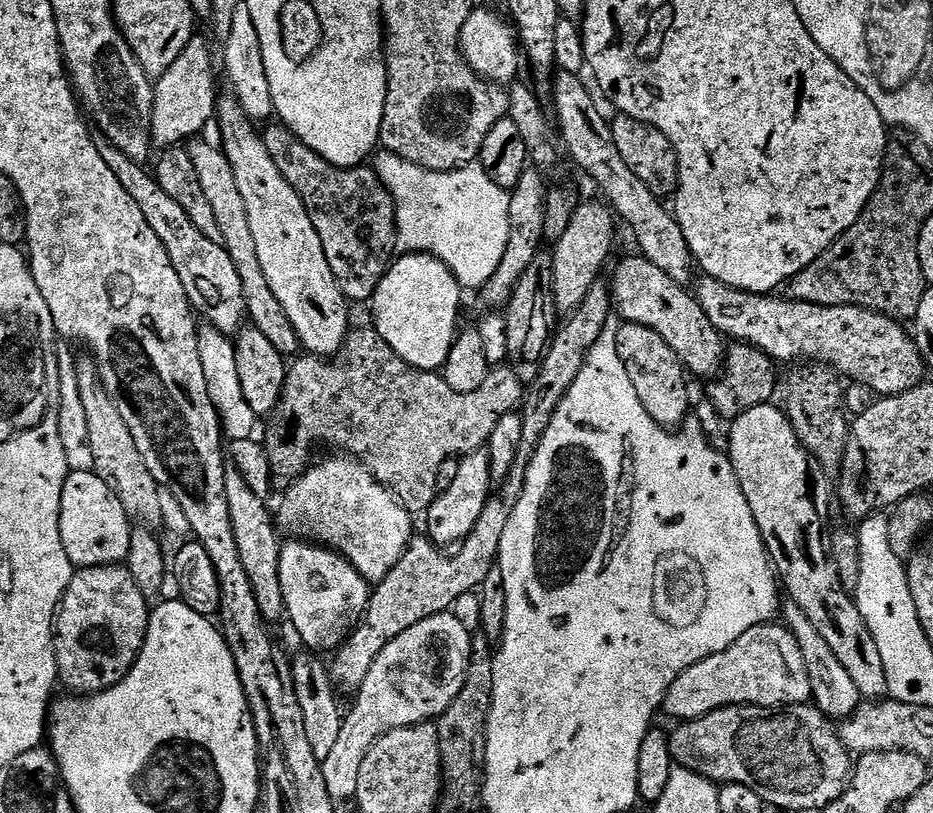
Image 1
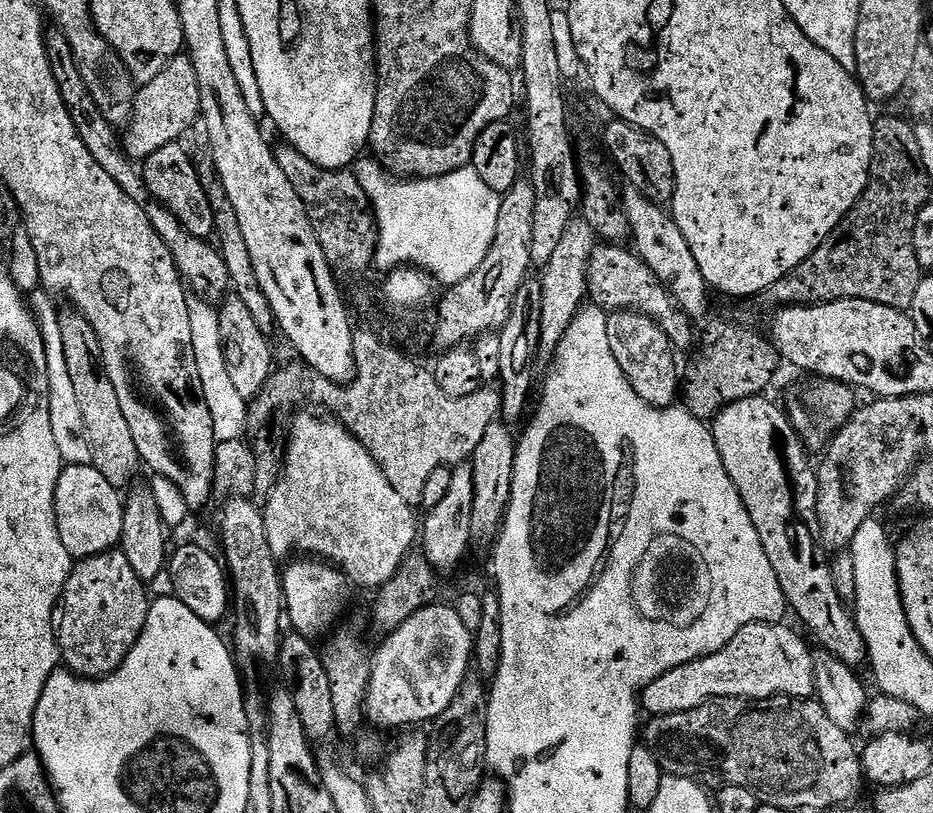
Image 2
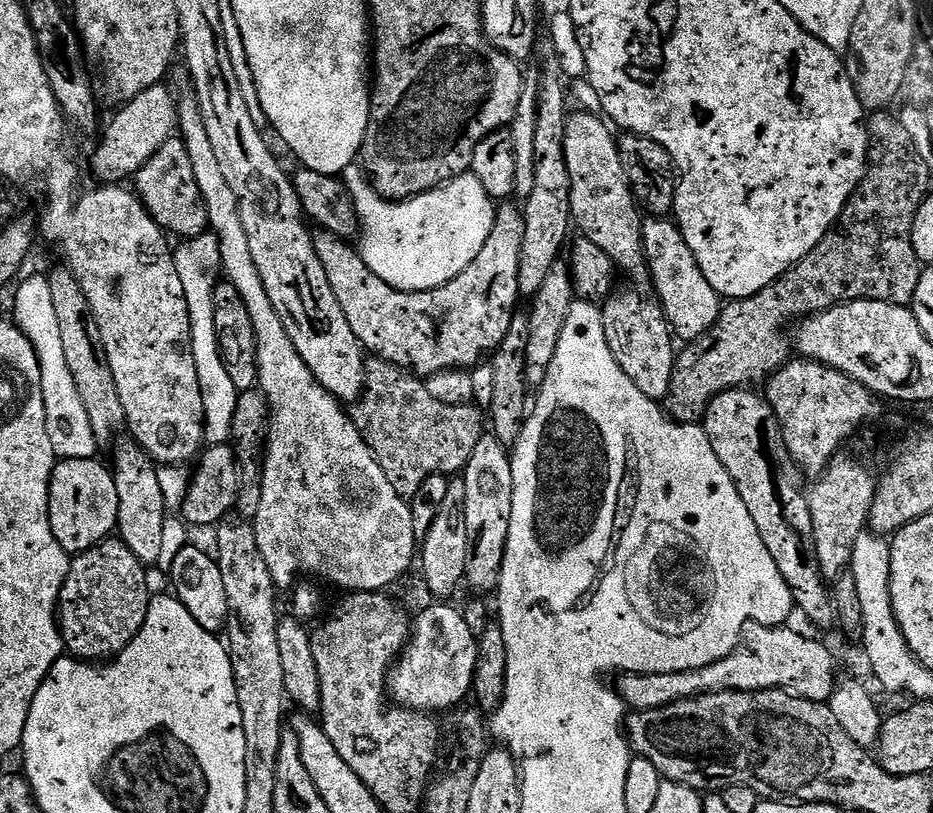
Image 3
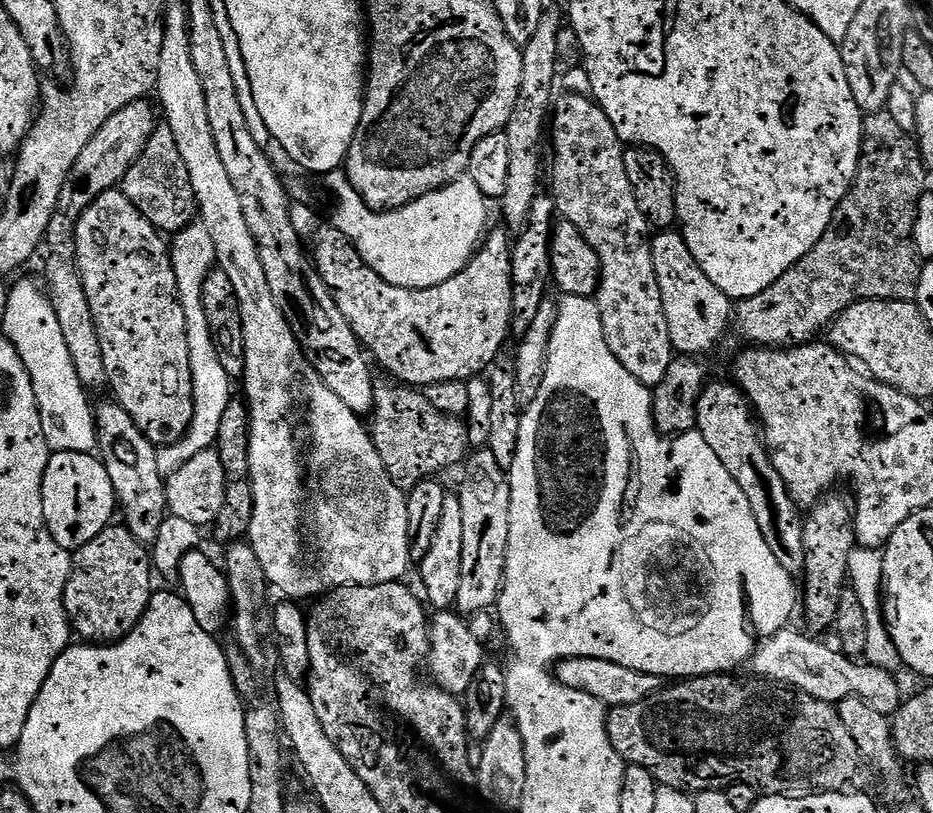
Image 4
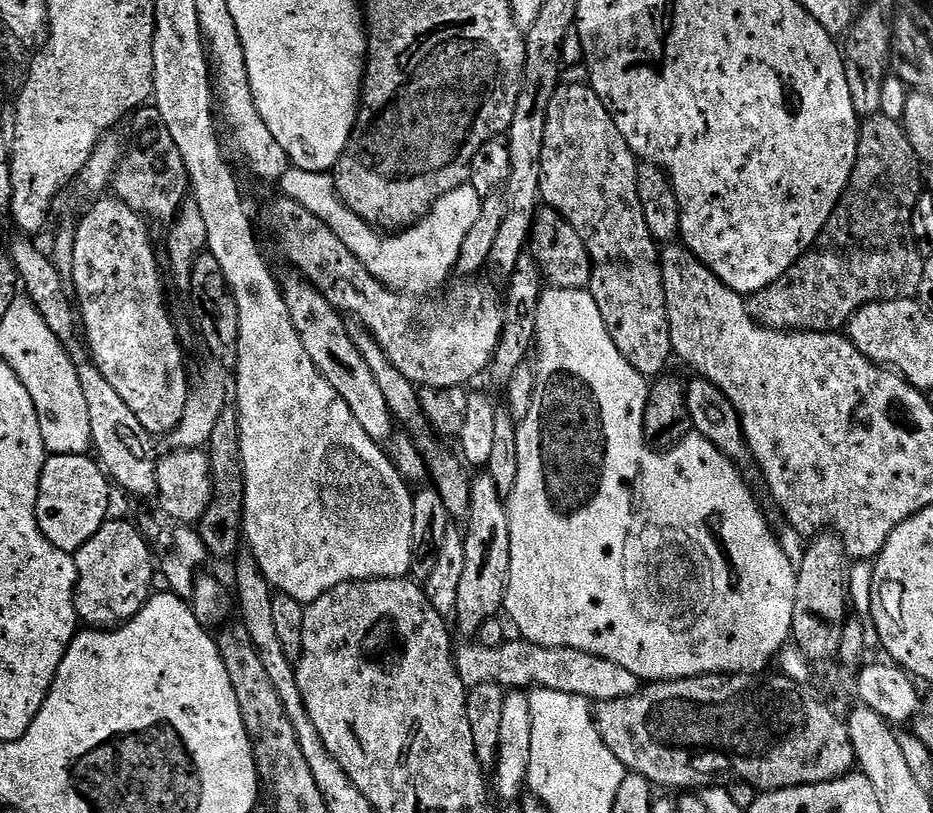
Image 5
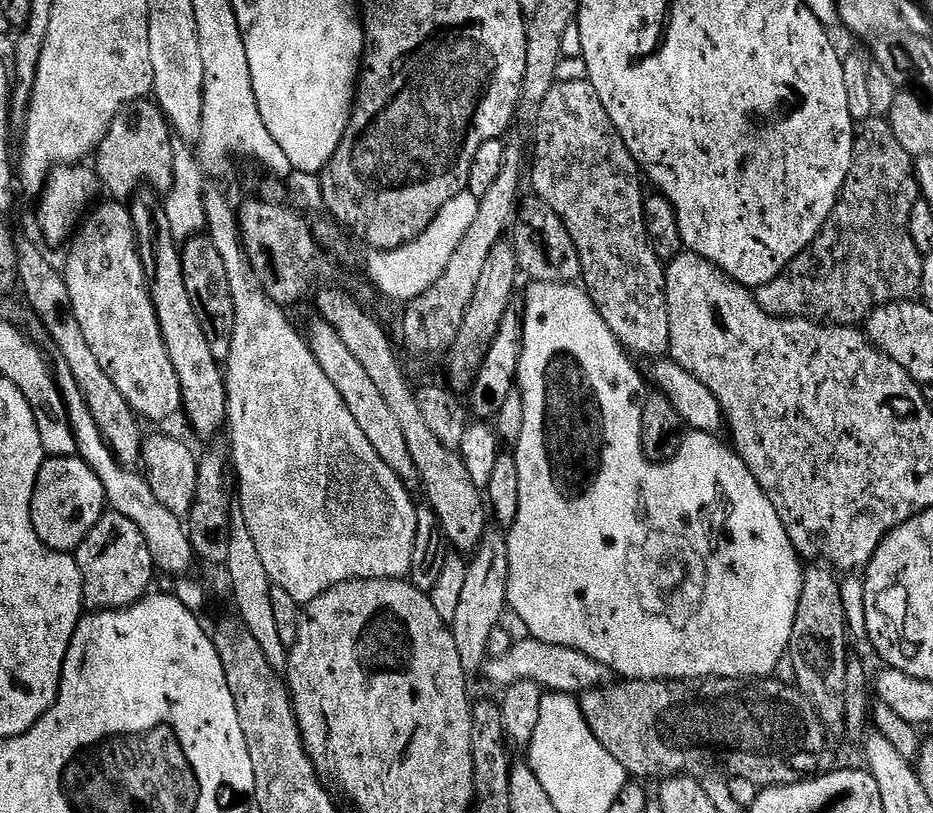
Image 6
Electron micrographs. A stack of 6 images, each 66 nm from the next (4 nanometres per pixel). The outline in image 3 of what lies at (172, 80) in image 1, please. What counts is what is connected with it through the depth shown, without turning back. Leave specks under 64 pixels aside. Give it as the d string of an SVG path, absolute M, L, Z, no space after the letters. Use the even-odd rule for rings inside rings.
M163 83L142 90L133 100L127 101L124 108L112 121L103 125L99 133L100 145L92 156L92 172L97 181L108 186L116 186L124 179L135 177L137 172L158 154L158 150L168 140L173 139L178 128L178 100ZM108 124L108 125L107 125ZM104 132L104 133L103 133Z

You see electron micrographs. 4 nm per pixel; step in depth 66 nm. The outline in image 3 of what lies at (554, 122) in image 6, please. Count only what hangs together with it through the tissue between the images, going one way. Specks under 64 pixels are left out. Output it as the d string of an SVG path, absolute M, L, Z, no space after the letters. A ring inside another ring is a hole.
M576 110L568 117L564 127L564 153L570 178L572 223L577 229L580 227L579 235L594 242L594 246L609 256L621 273L629 272L634 279L647 281L642 212L619 158L617 137L612 136L611 131L613 129L594 112ZM636 292L629 296L618 296L609 299L602 308L602 326L606 330L610 354L614 354L626 378L630 378L630 382L634 382L634 386L638 386L638 390L642 390L646 398L663 401L670 390L670 380L678 355L677 349L672 349L674 333L668 326L668 319L664 317L664 309L655 299L647 300Z

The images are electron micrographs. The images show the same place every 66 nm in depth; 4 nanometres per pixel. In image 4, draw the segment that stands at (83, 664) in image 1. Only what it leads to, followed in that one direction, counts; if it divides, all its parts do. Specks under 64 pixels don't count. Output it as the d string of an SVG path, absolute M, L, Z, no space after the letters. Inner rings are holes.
M109 526L102 530L102 534L98 534L98 538L93 538L91 542L86 542L86 546L76 549L72 566L72 573L64 591L64 609L73 633L81 641L90 644L114 644L126 634L130 634L130 630L134 630L152 600L154 569L149 549L140 544L128 528Z

